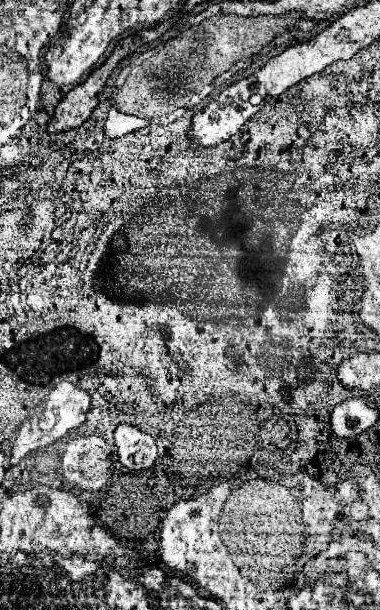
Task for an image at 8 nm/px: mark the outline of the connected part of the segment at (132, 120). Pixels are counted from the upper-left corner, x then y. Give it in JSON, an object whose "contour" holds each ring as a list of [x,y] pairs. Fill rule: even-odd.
{"contour":[[[111,106],[107,112],[107,122],[103,126],[103,132],[109,138],[121,138],[141,128],[143,128],[143,116],[139,116],[135,110],[127,108],[119,110],[117,106]]]}

